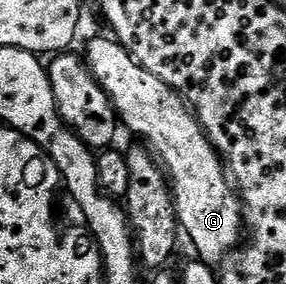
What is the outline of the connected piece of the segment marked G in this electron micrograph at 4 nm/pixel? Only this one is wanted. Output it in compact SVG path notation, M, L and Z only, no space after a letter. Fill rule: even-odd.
M113 37L94 38L86 46L84 61L92 76L104 88L114 106L121 125L126 126L135 134L135 139L141 140L157 157L168 175L170 189L174 196L174 210L178 213L178 225L190 237L199 259L207 264L221 263L222 259L239 245L244 234L244 219L241 201L228 181L227 171L222 165L214 145L206 139L206 132L198 124L197 118L188 109L185 102L164 80L156 80L152 72L139 66L123 46Z

